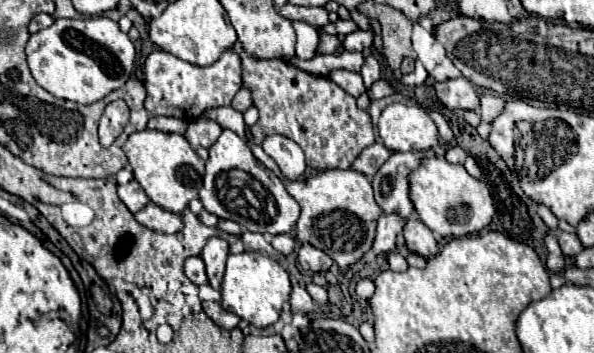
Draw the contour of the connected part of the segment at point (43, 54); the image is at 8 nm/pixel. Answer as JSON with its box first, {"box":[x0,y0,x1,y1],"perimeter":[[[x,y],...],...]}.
{"box":[27,16,135,104],"perimeter":[[[105,16],[79,20],[55,20],[53,26],[35,32],[27,42],[27,62],[35,82],[55,98],[91,104],[121,88],[135,66],[135,46],[119,24]]]}

